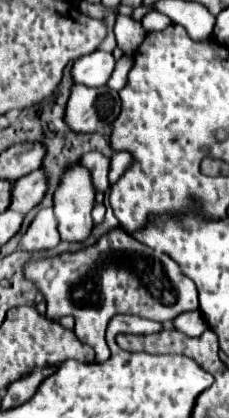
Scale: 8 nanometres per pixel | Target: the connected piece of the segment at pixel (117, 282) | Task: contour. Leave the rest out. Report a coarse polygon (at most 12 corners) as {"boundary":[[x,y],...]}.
{"boundary":[[122,226],[22,272],[50,320],[110,356],[116,314],[198,310],[180,266]]}

